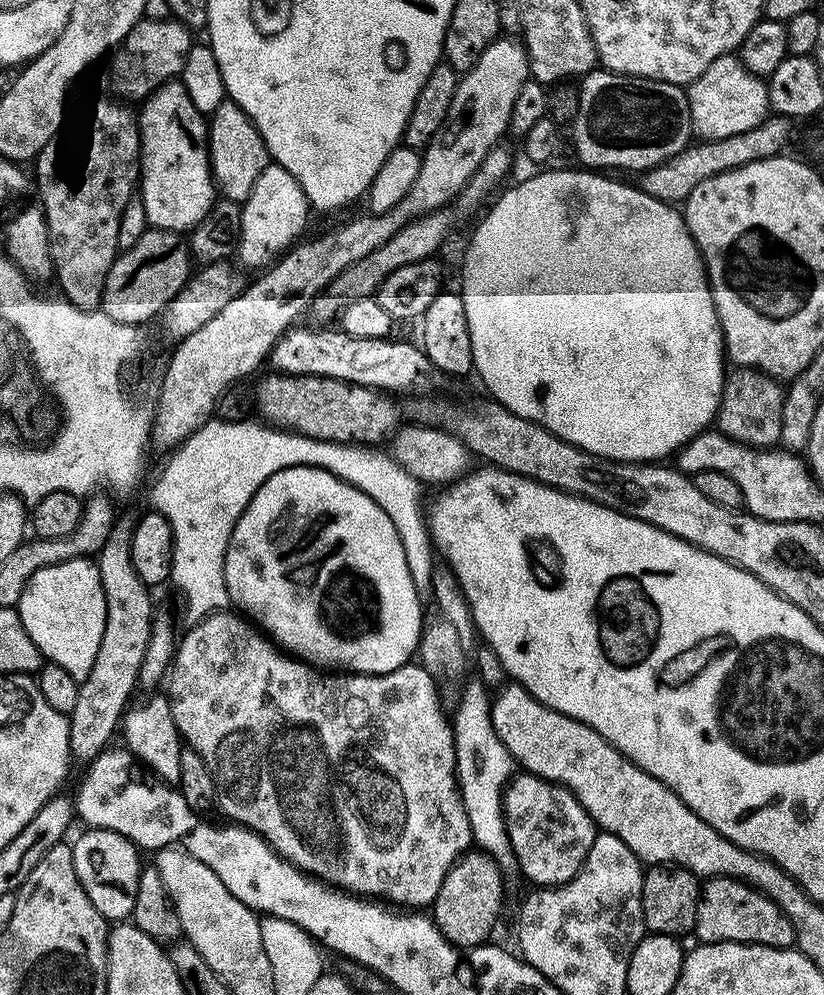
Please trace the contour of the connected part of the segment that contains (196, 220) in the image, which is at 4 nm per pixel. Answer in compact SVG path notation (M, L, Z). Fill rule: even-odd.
M179 79L168 81L143 101L138 112L140 125L140 174L138 200L151 227L187 233L206 218L218 199L212 164L208 161L208 120L190 102Z

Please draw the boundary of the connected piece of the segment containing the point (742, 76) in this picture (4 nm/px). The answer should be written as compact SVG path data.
M729 54L710 62L710 66L706 66L704 73L693 84L687 85L686 91L692 130L701 141L730 138L730 134L742 134L742 130L750 130L762 123L770 112L767 83L750 70L746 70L746 66L736 54Z

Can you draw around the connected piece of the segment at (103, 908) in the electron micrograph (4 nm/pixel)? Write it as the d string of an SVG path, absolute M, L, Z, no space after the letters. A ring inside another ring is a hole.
M89 827L77 840L71 841L74 854L74 874L78 874L78 882L82 882L82 890L86 890L86 898L94 902L98 914L102 914L109 922L124 922L131 917L134 910L134 898L138 898L138 878L142 867L141 849L132 841L115 833L114 830Z

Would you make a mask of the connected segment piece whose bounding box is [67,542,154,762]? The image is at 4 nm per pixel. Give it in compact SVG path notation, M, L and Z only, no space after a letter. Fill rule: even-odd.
M126 542L126 548L102 548L100 553L95 557L95 564L98 566L98 574L102 578L102 594L106 594L106 630L102 630L102 642L98 646L98 654L94 657L94 666L90 666L90 674L86 674L84 680L79 681L80 689L78 690L78 699L74 706L74 710L67 713L68 717L68 751L73 757L76 756L85 762L91 762L105 751L104 747L112 740L112 735L117 735L118 729L121 727L126 709L129 707L130 701L133 699L132 691L138 688L140 681L140 671L142 670L143 659L146 658L147 643L150 642L151 630L154 619L152 612L152 596L149 585L142 582L142 578L138 578L138 570L134 570L134 560L130 558L130 546L132 542Z

